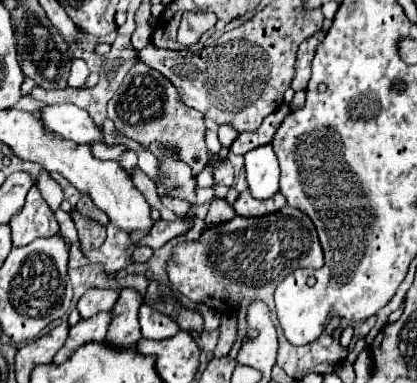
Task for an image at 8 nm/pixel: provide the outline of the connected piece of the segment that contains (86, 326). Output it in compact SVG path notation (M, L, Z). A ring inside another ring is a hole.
M110 313L94 315L92 319L80 321L76 327L72 327L64 347L54 355L52 363L64 363L70 357L70 353L74 353L78 347L82 347L90 341L102 341L106 335L106 329L108 329L108 319L110 319Z

